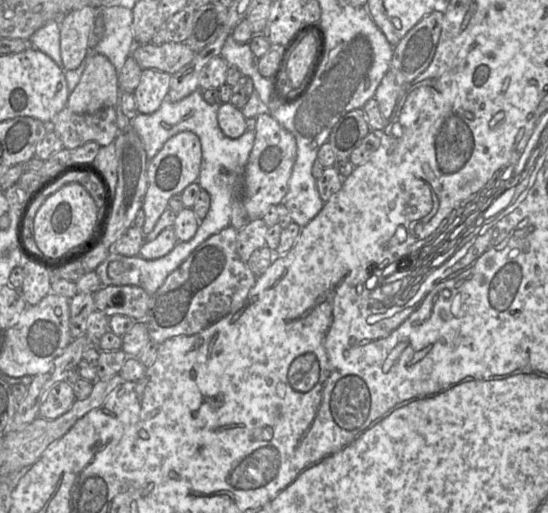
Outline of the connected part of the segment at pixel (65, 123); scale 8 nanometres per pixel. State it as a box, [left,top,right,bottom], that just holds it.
[48,106,119,150]

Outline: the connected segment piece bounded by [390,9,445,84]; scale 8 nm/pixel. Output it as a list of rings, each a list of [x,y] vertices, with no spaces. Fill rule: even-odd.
[[[445,9],[434,10],[394,46],[390,71],[400,83],[411,83],[431,64],[440,41],[444,16]]]

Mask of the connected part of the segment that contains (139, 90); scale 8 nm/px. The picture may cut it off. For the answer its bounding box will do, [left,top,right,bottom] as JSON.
[133,69,171,114]

